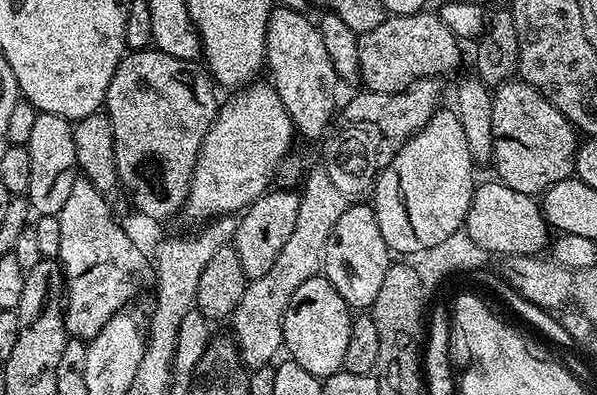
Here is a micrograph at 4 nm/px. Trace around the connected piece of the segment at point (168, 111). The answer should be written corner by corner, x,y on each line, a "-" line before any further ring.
145,49
143,51
128,51
121,59
118,69
114,69
114,77
110,81
110,89
104,98
104,107
110,117
110,125
114,125
114,161
118,165
119,186
128,190
128,195
132,198
132,203
148,219
168,219
176,210
183,208
188,201
188,190
192,181
194,167
198,161
198,153
202,149
202,141
210,129
210,125
216,119
218,110
218,99
216,103
217,84
211,74
199,62
191,59
179,59
170,57
170,53
162,53
155,49

